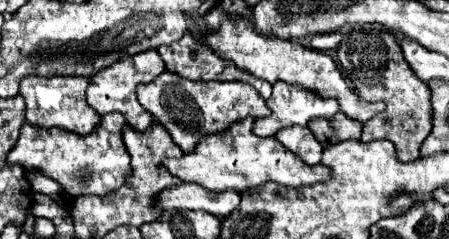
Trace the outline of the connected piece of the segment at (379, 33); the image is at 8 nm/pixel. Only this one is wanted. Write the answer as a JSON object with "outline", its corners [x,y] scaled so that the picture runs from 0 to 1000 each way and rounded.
{"outline":[[[849,109],[768,117],[764,167],[751,201],[751,243],[764,310],[782,326],[804,410],[853,418],[862,435],[853,477],[840,477],[808,519],[804,586],[822,594],[862,577],[884,628],[884,669],[929,669],[933,619],[960,552],[960,377],[942,335],[920,318],[880,151],[857,134]]]}

